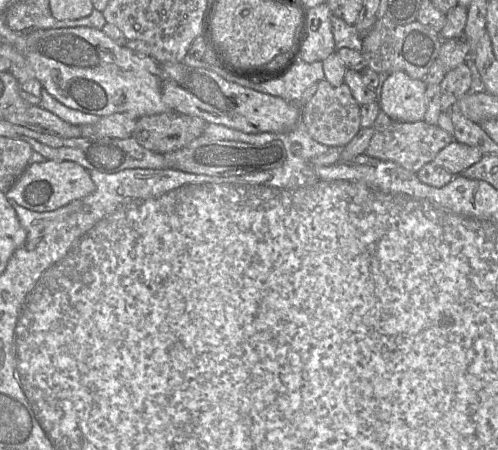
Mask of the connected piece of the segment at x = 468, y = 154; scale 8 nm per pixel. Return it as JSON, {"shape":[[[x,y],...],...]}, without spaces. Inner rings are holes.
{"shape":[[[453,141],[443,148],[432,162],[456,176],[480,161],[482,156],[478,149]]]}

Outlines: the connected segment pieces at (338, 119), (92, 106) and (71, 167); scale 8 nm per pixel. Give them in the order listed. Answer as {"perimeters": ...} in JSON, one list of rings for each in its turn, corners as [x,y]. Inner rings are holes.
{"perimeters":[[[[323,79],[318,82],[315,94],[301,105],[301,122],[315,141],[326,146],[343,147],[361,129],[360,105],[345,83],[333,86]]],[[[91,27],[52,28],[52,29],[30,29],[24,31],[14,41],[14,47],[25,57],[32,68],[35,77],[42,87],[56,100],[65,106],[88,114],[105,117],[114,113],[130,112],[139,117],[171,111],[162,99],[162,69],[159,62],[151,56],[139,55],[126,46],[121,46],[109,38],[101,29]]],[[[45,160],[44,162],[30,163],[5,194],[11,202],[26,209],[36,212],[49,212],[92,194],[95,188],[89,171],[78,163]]]]}

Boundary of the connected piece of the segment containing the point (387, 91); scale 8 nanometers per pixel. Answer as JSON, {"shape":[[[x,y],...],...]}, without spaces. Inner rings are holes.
{"shape":[[[402,71],[391,73],[382,86],[380,109],[395,121],[421,121],[426,112],[426,89],[422,79],[412,79]]]}

